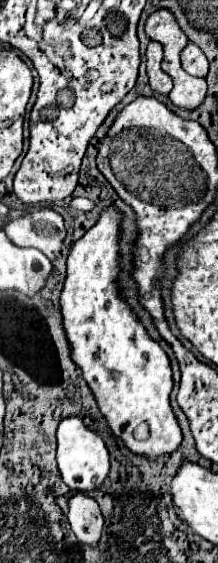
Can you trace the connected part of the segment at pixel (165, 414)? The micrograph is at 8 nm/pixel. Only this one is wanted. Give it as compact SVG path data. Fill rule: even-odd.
M104 209L96 225L72 245L60 307L66 337L72 347L72 359L82 369L112 433L120 437L132 453L156 459L178 449L182 431L170 407L174 385L170 359L160 343L150 339L146 327L130 309L118 285L122 221L124 215L118 209ZM142 421L148 423L150 435L148 439L138 441L134 429Z

